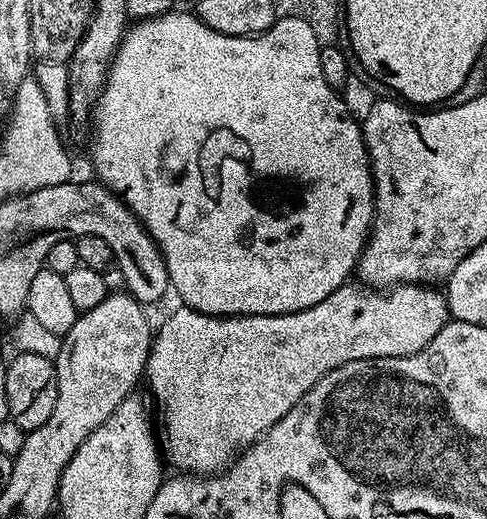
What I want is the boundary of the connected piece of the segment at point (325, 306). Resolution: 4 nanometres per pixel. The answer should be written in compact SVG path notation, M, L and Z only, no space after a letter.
M401 284L385 290L352 285L339 286L333 294L326 296L326 300L314 304L314 308L305 310L278 314L221 316L219 314L204 314L200 310L191 308L179 308L180 310L174 311L161 326L158 326L152 339L152 350L148 354L146 383L148 382L148 390L152 393L151 401L154 403L155 413L157 415L159 415L158 413L164 414L164 423L161 426L159 423L158 426L158 438L166 451L167 465L169 467L177 466L180 469L177 471L187 472L192 476L218 474L220 471L228 469L237 455L247 450L253 442L258 441L267 430L274 428L274 424L278 424L278 420L282 420L282 416L286 416L286 412L290 412L290 408L294 408L294 404L298 404L298 400L302 400L302 396L306 396L306 392L310 392L310 388L314 388L314 384L318 384L318 380L322 380L322 376L326 376L330 372L334 372L334 368L342 368L342 364L350 364L354 360L401 358L422 352L422 348L426 348L426 344L430 344L430 340L434 340L434 336L438 336L438 332L450 321L447 297L441 291L439 294L436 291L439 289L433 288L431 285Z

